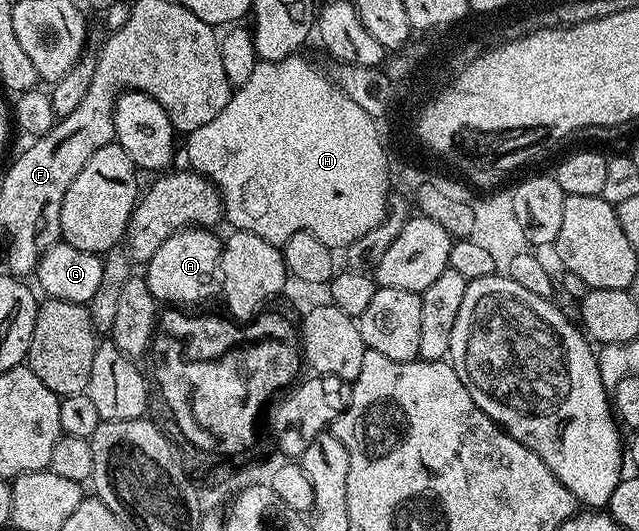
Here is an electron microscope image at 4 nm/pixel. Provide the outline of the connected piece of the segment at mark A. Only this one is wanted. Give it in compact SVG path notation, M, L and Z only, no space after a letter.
M208 227L183 229L181 233L176 233L170 239L166 239L166 243L158 247L158 251L154 251L154 255L146 263L146 269L148 269L146 280L150 287L150 295L154 295L157 302L171 303L176 307L192 307L195 301L204 301L212 292L214 294L217 292L222 241L219 236L216 238L212 233L215 232Z

